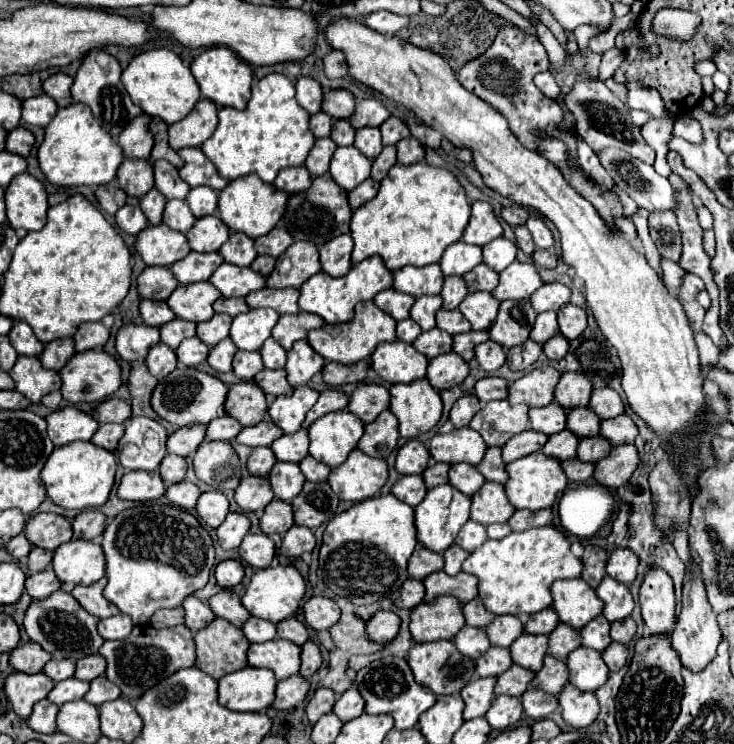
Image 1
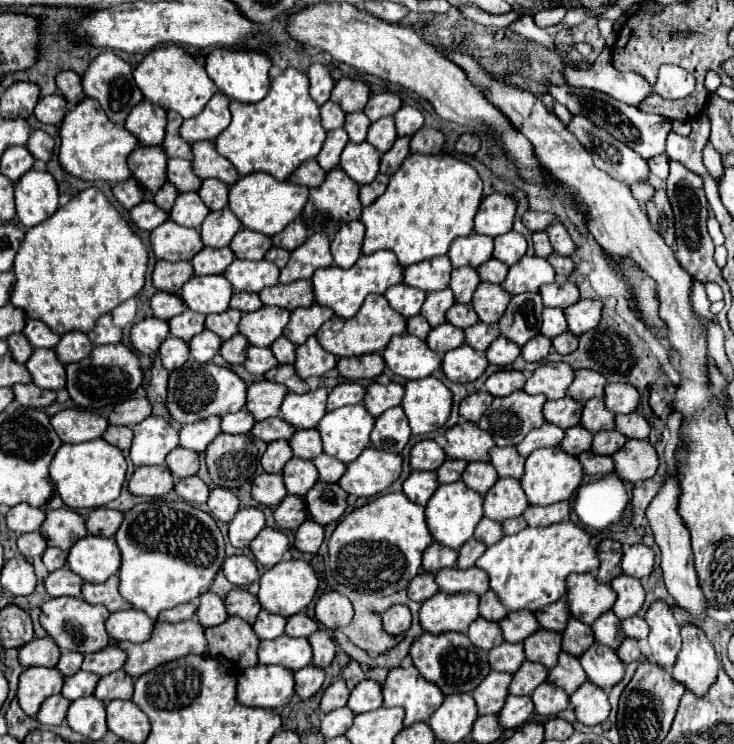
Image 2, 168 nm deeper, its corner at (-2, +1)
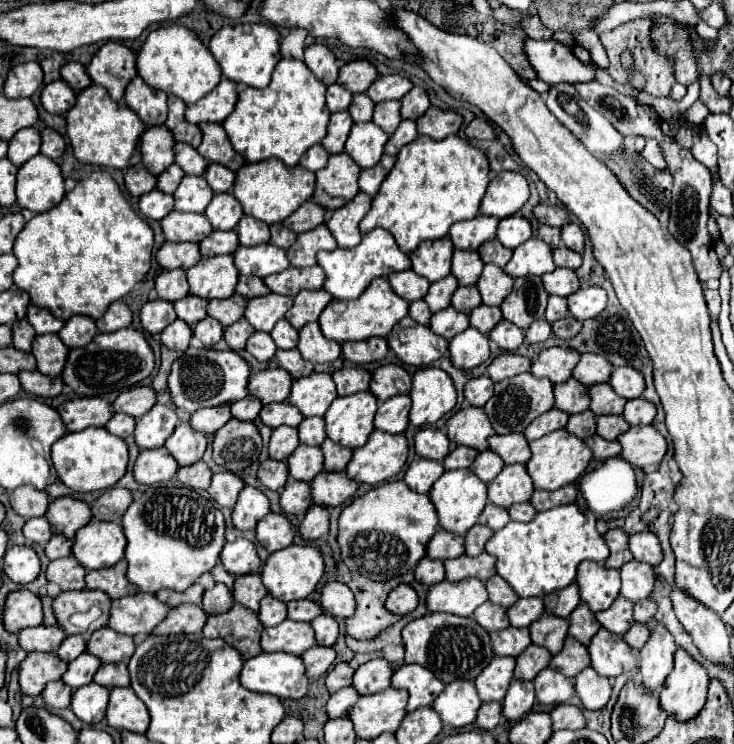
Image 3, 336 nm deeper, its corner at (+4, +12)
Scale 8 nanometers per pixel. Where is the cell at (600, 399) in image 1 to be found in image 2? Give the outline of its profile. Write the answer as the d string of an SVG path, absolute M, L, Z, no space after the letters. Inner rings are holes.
M609 383L605 387L605 407L609 407L609 411L613 411L615 415L633 413L637 405L639 405L639 393L633 385Z

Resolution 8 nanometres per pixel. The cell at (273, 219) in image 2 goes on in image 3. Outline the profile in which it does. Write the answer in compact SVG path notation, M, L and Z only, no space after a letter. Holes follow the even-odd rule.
M269 158L255 164L245 164L237 170L237 180L233 194L243 204L243 210L247 216L259 218L267 224L283 222L287 216L291 216L303 202L311 200L315 190L315 174L305 170L303 166L289 168L277 158Z

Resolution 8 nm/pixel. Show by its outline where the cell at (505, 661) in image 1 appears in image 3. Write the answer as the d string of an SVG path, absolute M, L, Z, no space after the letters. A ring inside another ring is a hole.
M505 628L491 634L493 640L493 652L497 656L519 656L529 644L529 628Z

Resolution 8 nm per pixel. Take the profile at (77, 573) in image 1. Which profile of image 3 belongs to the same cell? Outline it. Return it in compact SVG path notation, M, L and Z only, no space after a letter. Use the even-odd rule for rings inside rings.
M91 520L87 526L77 530L73 556L87 570L109 568L123 558L127 538L123 536L123 526L117 522Z

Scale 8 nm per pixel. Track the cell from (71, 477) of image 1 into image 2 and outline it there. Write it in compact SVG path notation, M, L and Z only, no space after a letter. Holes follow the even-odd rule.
M103 439L85 441L79 445L61 445L49 465L53 487L63 503L71 509L95 509L117 499L125 481L125 473L127 463L123 453Z

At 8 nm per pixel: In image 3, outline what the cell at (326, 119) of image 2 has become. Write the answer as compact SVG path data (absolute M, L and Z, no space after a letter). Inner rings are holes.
M331 84L327 88L327 108L331 112L341 112L341 110L347 110L349 104L353 100L353 94L347 92L341 84Z

